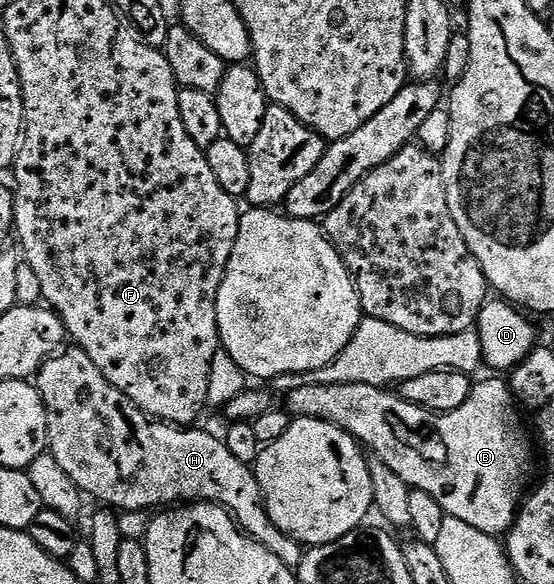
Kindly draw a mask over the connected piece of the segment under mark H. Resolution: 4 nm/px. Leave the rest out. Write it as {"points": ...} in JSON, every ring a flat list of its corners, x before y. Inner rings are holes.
{"points":[[64,349,44,362,37,375,37,385,47,409,49,452,84,495,92,494,97,501,107,505,104,507,119,512,151,512,176,504,210,502,228,511,243,533,262,542,286,566,297,568,301,564,305,548,297,540,285,536,285,532,273,524,269,512,263,507,263,493,254,469,244,459,237,457,222,437,214,438,203,430,195,430,199,428,180,428,169,422,152,420,146,412,137,408,137,404,133,404,133,400,129,400,129,396,105,380,101,368,89,360,84,350,70,349]]}

